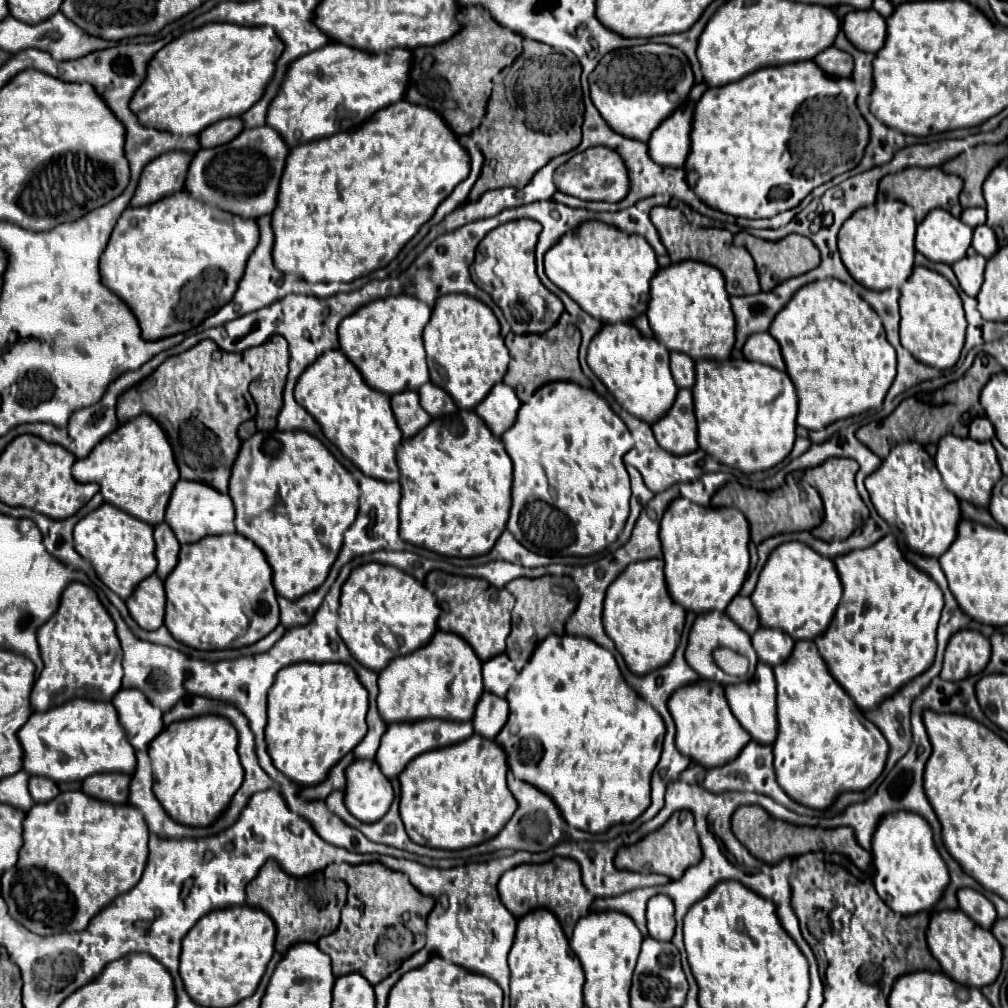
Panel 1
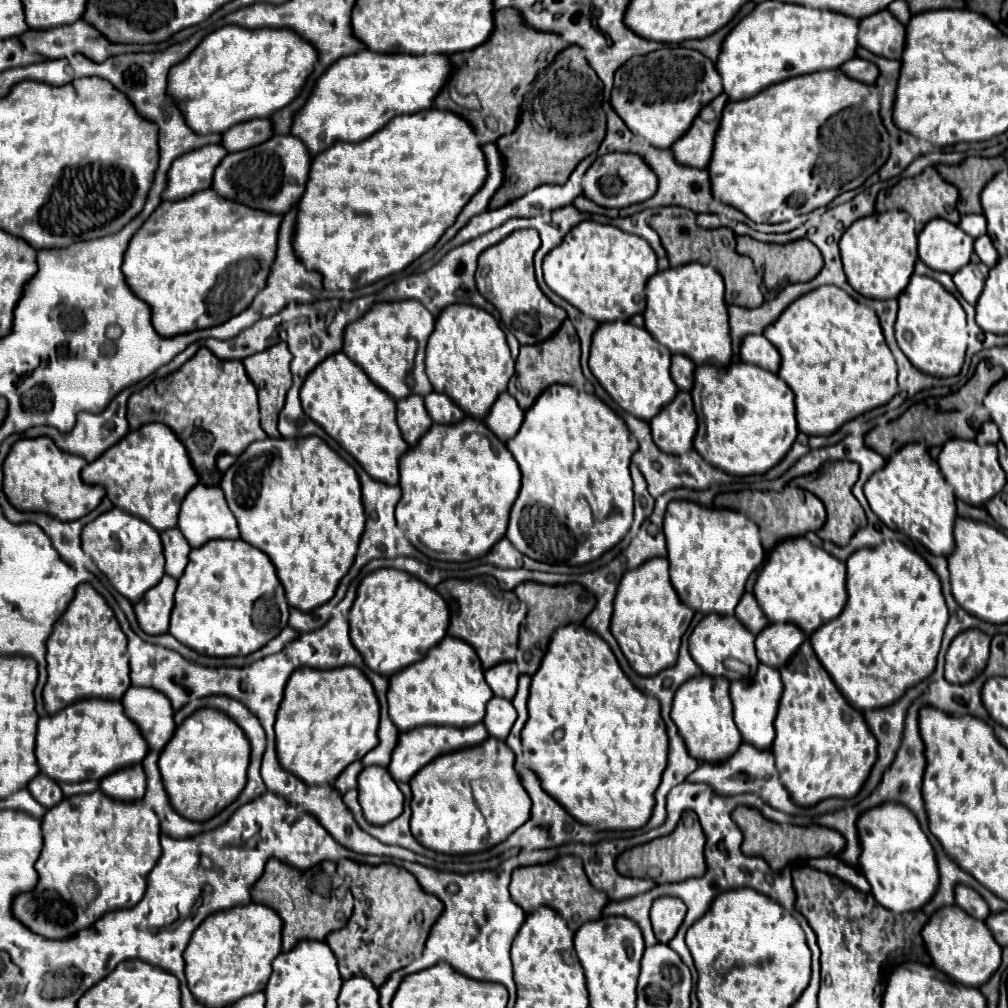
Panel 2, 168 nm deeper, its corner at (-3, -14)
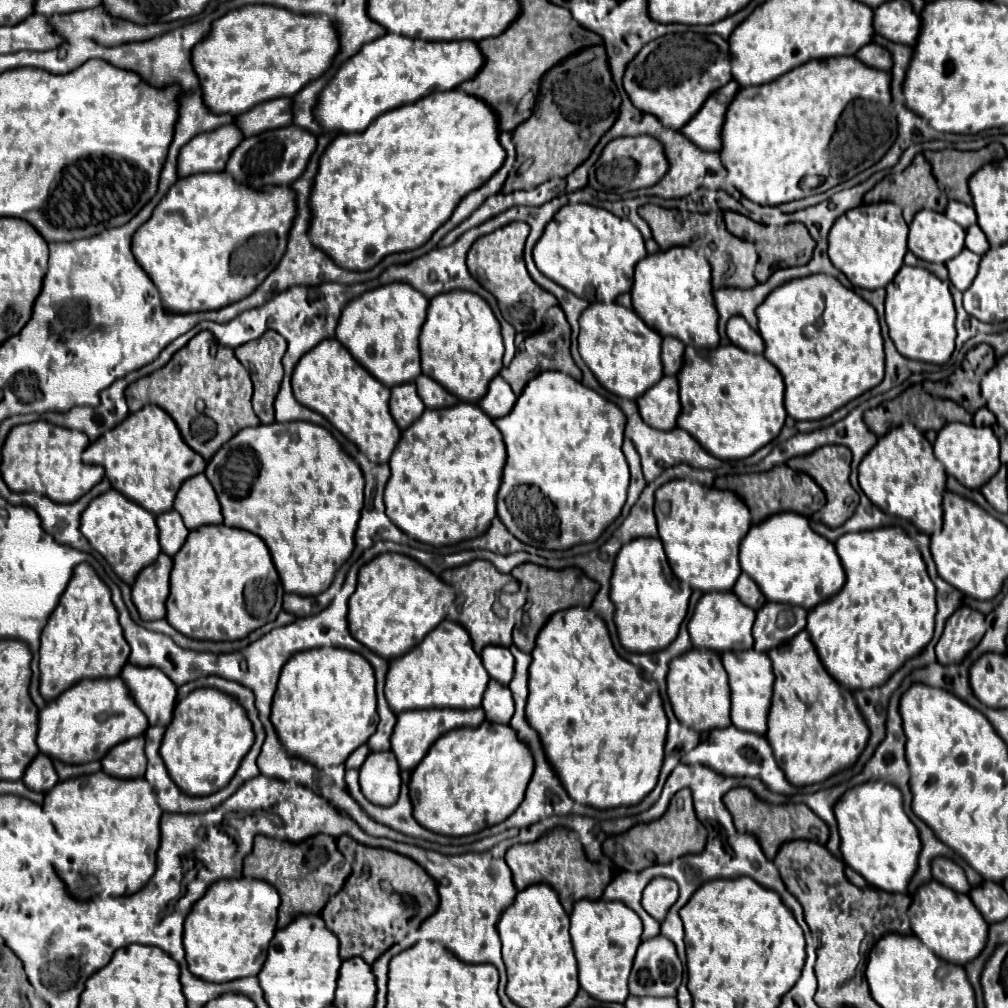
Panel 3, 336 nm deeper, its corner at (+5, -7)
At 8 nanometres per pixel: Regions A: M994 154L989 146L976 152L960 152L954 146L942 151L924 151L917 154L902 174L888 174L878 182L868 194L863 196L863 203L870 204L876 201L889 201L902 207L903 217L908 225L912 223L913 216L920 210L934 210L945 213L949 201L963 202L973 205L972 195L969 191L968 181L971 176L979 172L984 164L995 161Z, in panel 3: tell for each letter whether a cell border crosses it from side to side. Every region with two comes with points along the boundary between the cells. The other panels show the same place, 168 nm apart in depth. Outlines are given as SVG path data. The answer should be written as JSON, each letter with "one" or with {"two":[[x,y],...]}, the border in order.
{"A":{"two":[[923,153],[922,155],[929,163],[938,187],[948,201]]}}

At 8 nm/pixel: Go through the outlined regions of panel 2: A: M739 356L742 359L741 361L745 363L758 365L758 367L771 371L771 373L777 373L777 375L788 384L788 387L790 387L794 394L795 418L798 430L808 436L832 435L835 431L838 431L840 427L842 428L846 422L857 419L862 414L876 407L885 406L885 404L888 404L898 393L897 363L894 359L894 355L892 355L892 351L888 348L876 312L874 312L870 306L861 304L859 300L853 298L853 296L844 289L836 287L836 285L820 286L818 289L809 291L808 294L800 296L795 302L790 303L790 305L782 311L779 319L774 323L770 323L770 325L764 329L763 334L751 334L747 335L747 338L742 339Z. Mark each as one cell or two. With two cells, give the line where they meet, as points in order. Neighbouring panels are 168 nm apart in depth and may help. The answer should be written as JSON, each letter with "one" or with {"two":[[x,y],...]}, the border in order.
{"A":{"two":[[763,333],[779,355],[777,372]]}}

